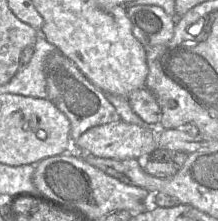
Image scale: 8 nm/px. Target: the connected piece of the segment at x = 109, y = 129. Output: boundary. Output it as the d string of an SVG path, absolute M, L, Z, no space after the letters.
M120 120L89 128L76 141L76 146L99 158L145 160L157 148L155 132Z

